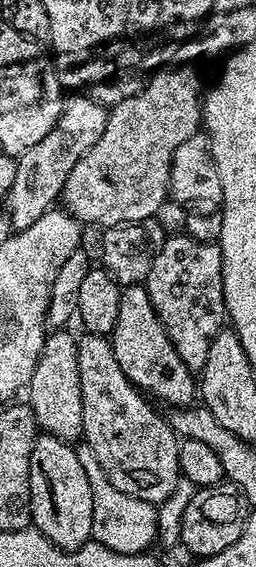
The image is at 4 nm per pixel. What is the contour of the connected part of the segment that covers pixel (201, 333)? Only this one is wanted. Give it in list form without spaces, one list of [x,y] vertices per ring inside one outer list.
[[[187,234],[167,237],[150,266],[146,287],[174,350],[178,350],[178,358],[198,374],[206,366],[210,342],[226,324],[219,243],[196,241]]]

